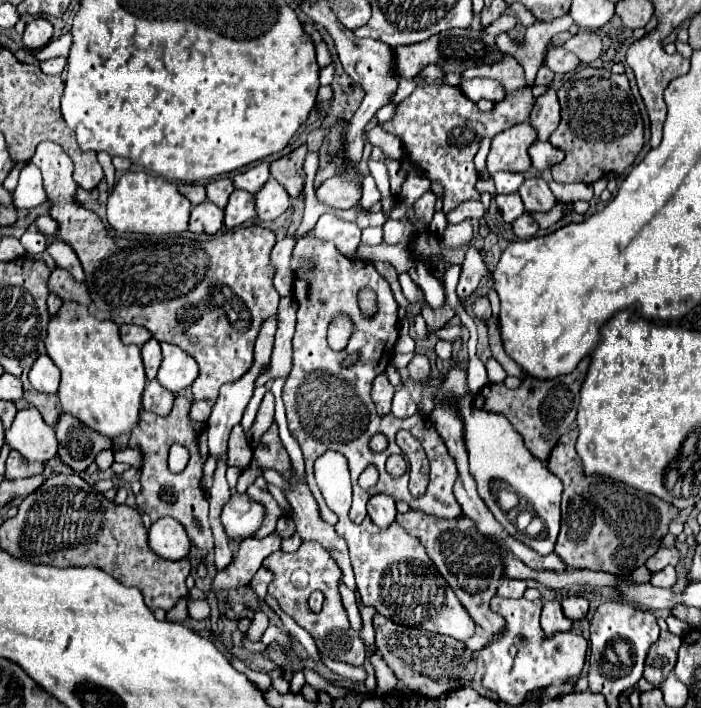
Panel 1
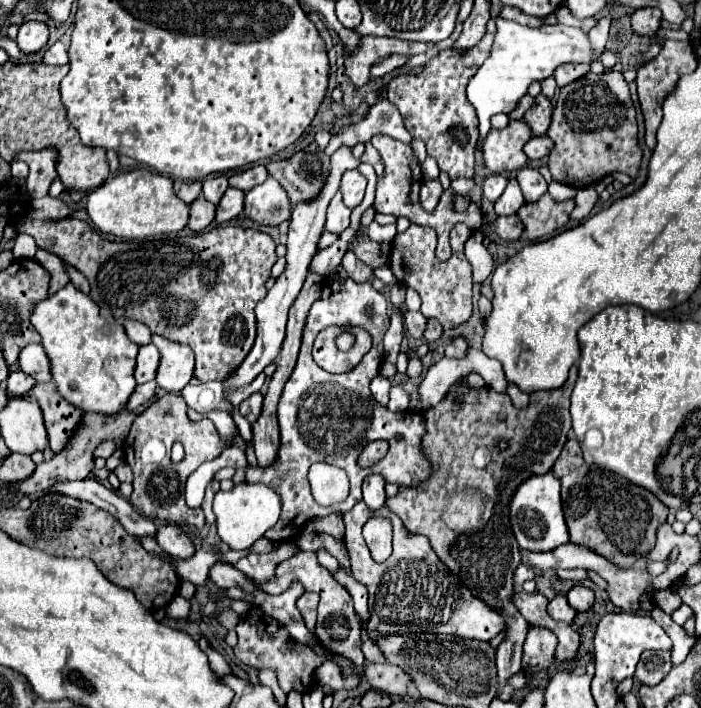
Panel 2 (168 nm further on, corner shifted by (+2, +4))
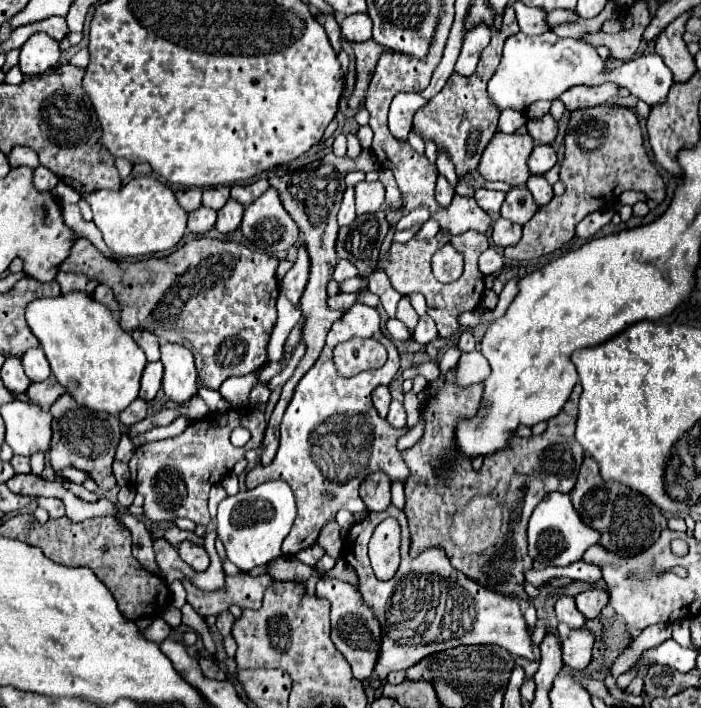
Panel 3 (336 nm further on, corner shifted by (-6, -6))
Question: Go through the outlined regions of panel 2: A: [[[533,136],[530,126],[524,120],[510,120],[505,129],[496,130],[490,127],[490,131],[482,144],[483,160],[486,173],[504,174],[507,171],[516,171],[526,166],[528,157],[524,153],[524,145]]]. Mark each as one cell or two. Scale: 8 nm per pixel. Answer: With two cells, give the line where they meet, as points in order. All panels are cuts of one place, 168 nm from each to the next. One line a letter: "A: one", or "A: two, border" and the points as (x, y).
A: one

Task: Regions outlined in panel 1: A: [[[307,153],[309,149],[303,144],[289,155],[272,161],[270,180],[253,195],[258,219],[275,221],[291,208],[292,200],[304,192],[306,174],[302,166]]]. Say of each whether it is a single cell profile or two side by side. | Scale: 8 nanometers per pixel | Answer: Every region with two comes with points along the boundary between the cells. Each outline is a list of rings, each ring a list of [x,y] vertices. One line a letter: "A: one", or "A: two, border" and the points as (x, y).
A: two, border (271, 177), (283, 188), (292, 199)

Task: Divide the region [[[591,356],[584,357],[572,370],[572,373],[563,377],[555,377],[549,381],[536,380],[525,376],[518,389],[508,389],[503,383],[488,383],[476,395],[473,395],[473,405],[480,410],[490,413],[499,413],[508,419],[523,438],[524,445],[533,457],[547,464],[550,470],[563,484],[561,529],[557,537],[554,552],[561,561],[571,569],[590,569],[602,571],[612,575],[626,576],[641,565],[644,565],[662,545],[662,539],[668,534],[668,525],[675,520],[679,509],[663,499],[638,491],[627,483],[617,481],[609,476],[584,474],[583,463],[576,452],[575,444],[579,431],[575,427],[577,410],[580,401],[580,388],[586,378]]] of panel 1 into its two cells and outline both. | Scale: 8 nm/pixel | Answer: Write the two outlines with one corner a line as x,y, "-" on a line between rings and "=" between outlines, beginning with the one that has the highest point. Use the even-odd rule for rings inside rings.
591,356
584,357
572,373
549,381
525,376
518,389
508,389
503,383
488,383
473,395
473,405
480,410
499,413
507,418
512,428
520,433
524,445
533,457
546,463
558,440
575,426
580,388
586,378
590,361
=
575,426
564,433
546,462
548,470
563,484
561,529
554,552
567,568
626,576
660,549
662,539
668,534
668,525
675,520
679,509
609,476
584,474
575,449
578,436

